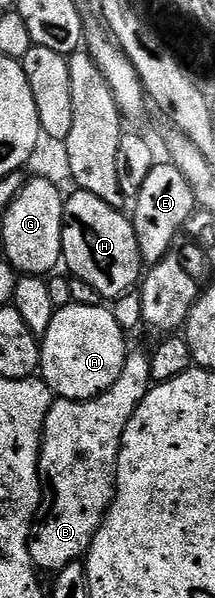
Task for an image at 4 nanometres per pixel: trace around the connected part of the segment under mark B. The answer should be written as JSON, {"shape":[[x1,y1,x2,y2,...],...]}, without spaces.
{"shape":[[130,350,125,356,123,369,119,373,115,385,111,385,111,389,107,389,95,399,87,399,84,401,58,398,47,413,47,417,45,418,45,430,41,432,41,456,37,459,37,472,41,478,41,504,37,507,37,514,33,520,33,526,29,533,29,556,33,558,34,567,40,569,42,572,49,571,48,573,56,573,64,569,67,565,78,562,78,560,88,552,91,541,99,529,99,525,105,519,105,515,109,511,109,506,113,504,113,493,117,490,117,462,119,461,119,453,121,452,121,438,127,429,127,421,131,421,135,409,139,409,143,397,147,397,149,388,154,386,149,360,150,356,146,354,146,352,144,355,141,351]]}

